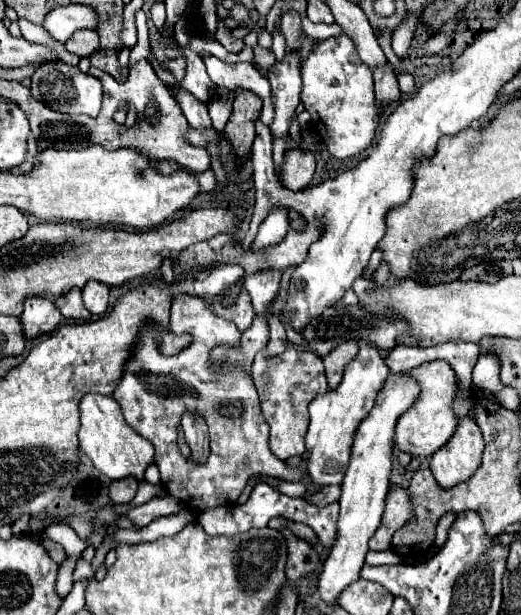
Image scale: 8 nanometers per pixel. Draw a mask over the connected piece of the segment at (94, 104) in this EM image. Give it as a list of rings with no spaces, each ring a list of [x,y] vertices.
[[[51,62],[51,64],[39,66],[33,72],[31,94],[35,100],[43,102],[51,110],[57,110],[63,114],[87,114],[87,116],[95,118],[101,108],[103,90],[101,90],[101,82],[95,76],[83,74],[77,66],[69,66],[65,62]]]

